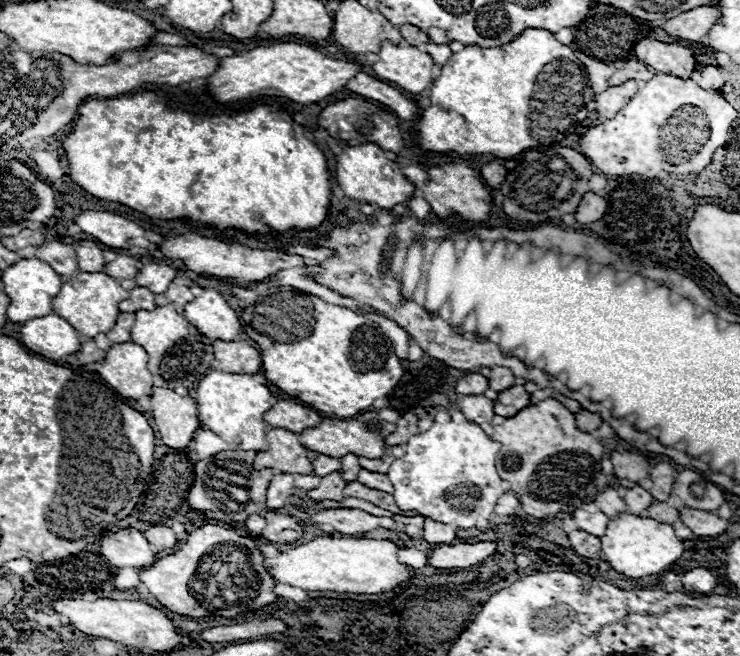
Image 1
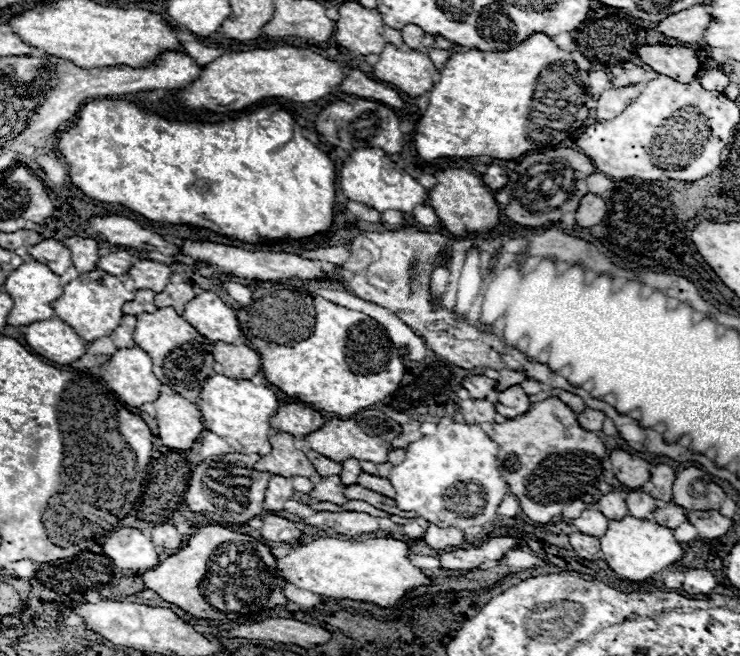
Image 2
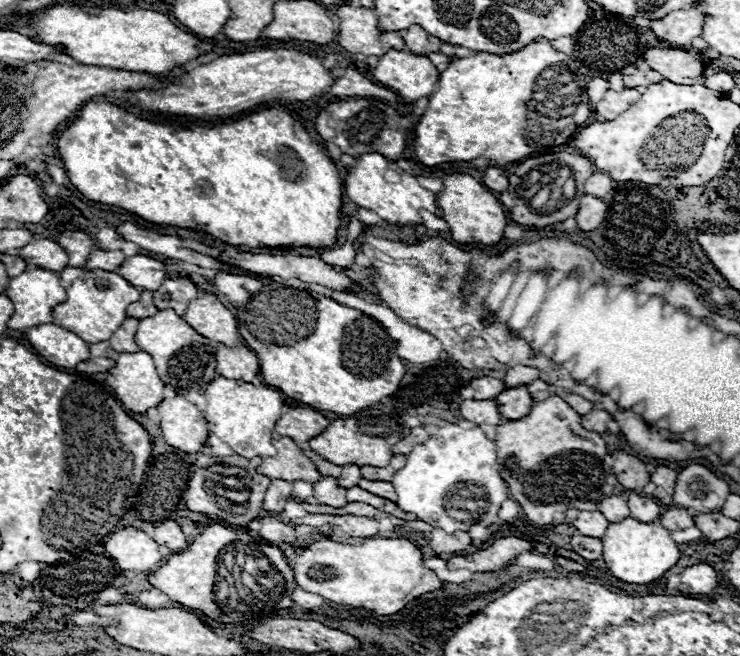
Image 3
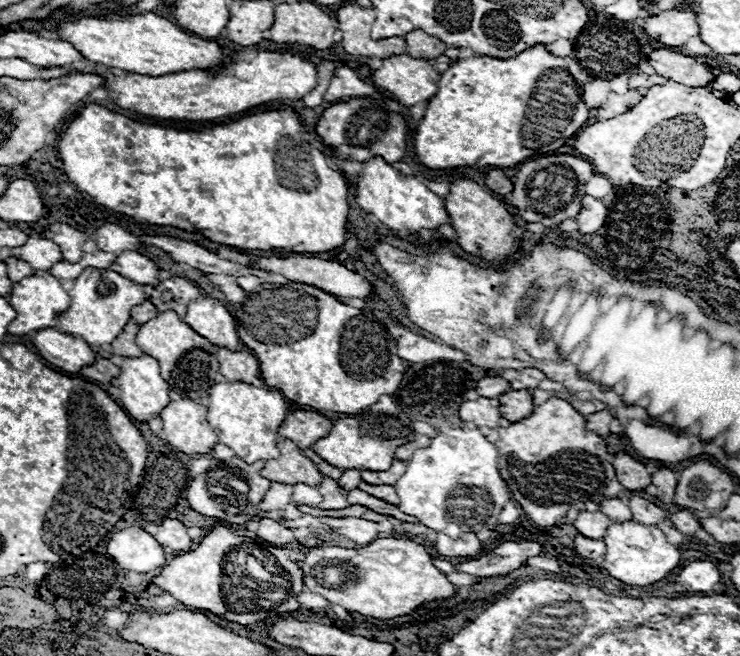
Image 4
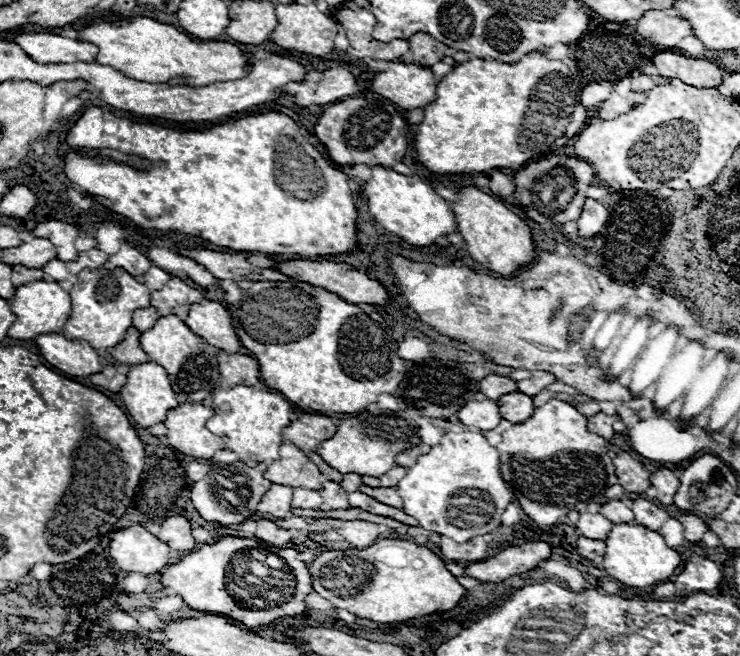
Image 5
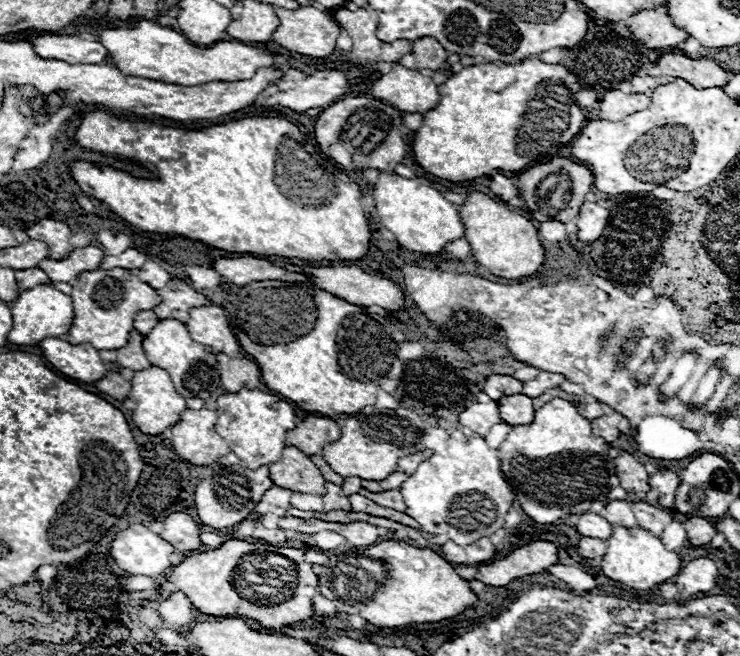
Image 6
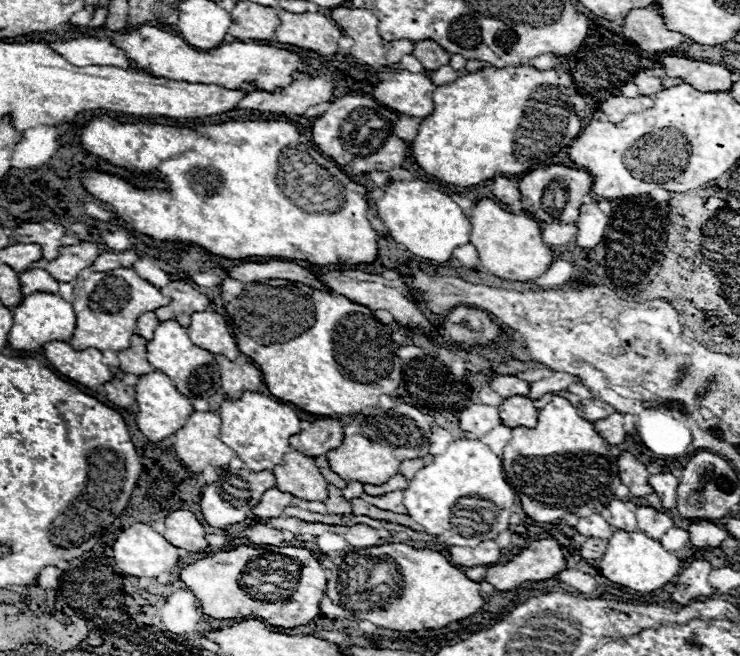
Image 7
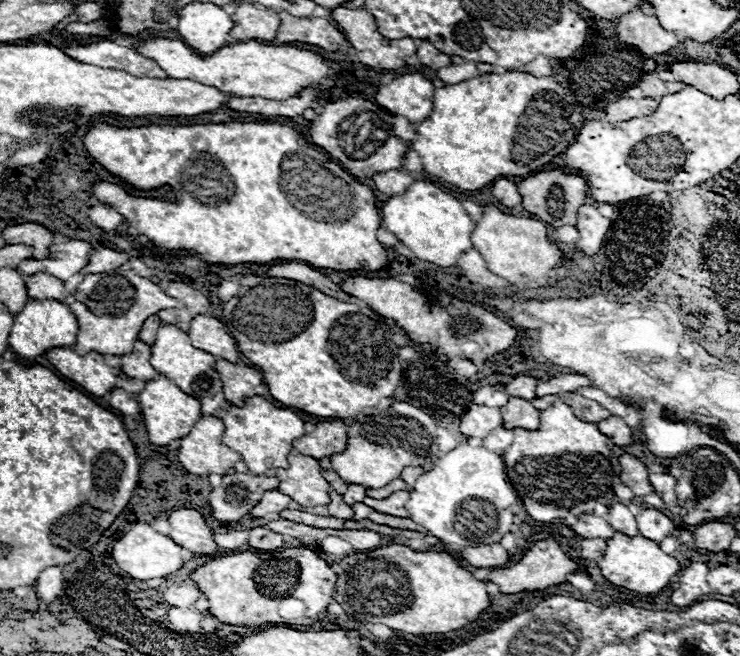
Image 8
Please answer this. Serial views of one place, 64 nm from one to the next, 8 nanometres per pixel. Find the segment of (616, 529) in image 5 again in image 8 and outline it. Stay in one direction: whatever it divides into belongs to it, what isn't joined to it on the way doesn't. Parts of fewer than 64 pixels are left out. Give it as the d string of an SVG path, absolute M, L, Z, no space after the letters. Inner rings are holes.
M616 532L610 540L608 540L608 548L604 558L598 562L602 576L622 588L640 592L640 594L654 594L660 592L662 588L666 588L666 584L672 580L672 576L678 574L680 564L674 556L668 556L666 552L662 552L662 548L644 538L644 536L626 536L622 532Z

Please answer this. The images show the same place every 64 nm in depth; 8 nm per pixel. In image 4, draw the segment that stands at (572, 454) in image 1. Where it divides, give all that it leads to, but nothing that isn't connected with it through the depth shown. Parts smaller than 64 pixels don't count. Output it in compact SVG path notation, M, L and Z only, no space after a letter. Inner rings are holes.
M550 398L536 406L534 412L506 428L498 428L500 452L498 468L514 500L522 506L528 518L550 528L554 520L560 524L558 508L574 502L600 502L608 480L616 480L612 464L608 464L608 448L604 438L584 428L584 416L566 400Z

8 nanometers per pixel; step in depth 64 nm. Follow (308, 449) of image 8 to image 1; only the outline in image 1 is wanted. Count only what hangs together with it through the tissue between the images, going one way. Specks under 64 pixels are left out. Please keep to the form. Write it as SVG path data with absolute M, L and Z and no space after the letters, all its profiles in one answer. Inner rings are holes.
M278 400L266 414L264 420L272 428L286 428L290 432L302 432L306 428L314 428L320 424L320 416L316 410L296 404L294 400Z

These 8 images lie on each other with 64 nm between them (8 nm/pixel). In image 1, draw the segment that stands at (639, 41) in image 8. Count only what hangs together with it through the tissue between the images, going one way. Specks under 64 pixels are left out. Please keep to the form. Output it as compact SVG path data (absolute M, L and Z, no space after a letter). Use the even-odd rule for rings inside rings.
M700 6L688 12L682 12L664 22L664 30L682 40L700 42L708 34L708 30L718 22L720 10L714 6Z

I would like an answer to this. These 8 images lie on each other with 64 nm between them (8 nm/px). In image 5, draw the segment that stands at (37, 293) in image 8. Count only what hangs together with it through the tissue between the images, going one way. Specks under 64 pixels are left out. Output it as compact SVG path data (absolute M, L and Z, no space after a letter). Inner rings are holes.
M12 266L12 282L16 286L30 282L30 280L42 280L46 274L42 270L30 270L26 266Z

